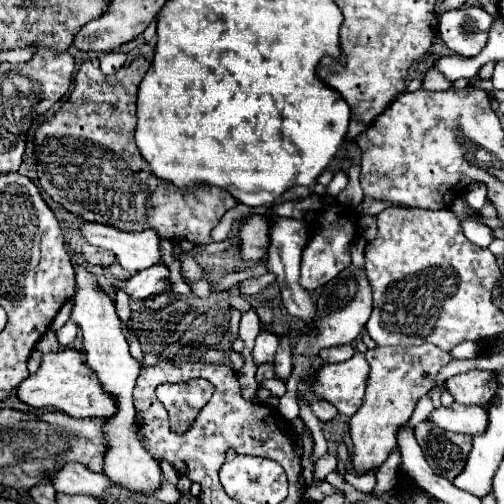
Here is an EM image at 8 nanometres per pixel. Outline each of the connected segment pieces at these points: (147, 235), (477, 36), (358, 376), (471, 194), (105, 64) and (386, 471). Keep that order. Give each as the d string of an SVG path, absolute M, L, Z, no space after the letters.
M80 223L80 235L96 247L112 251L128 273L160 263L160 237L154 231L120 231L100 223Z
M460 7L440 17L438 33L456 55L474 57L484 49L492 23L494 19L482 7Z
M362 353L336 365L324 365L316 381L308 381L308 389L338 409L338 413L352 417L362 405L370 365Z
M472 183L466 193L464 199L474 207L474 209L482 209L482 205L486 203L486 185L484 183Z
M102 53L100 55L100 67L108 75L116 73L124 63L126 63L126 55L124 53Z
M394 449L394 453L388 457L388 461L382 465L382 469L376 473L376 489L371 493L374 497L380 497L382 493L396 487L396 483L398 483L398 463L400 463L400 453Z

